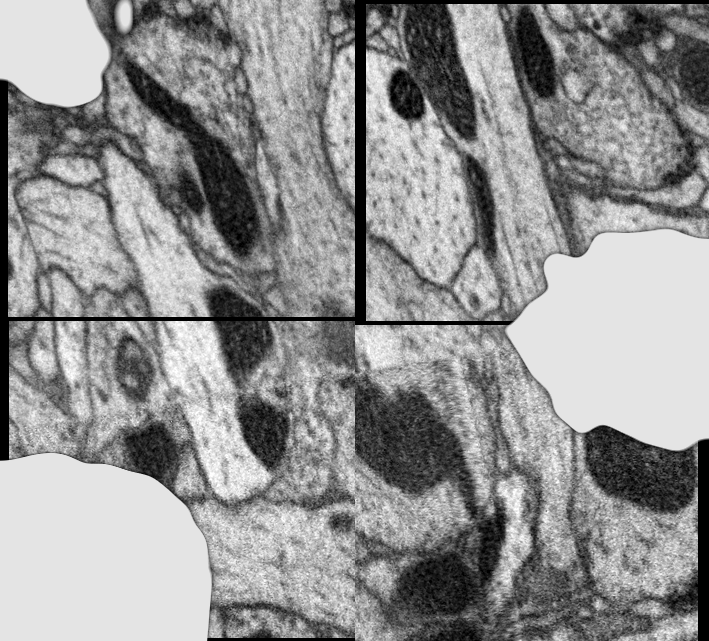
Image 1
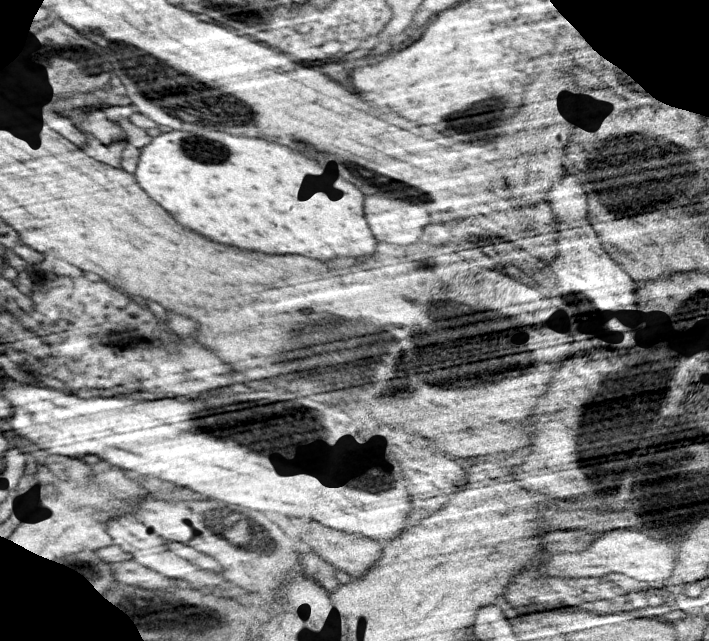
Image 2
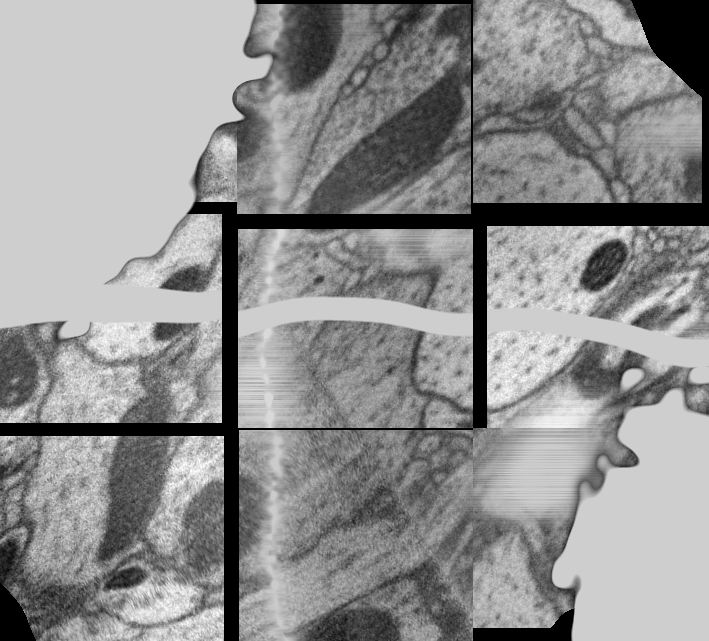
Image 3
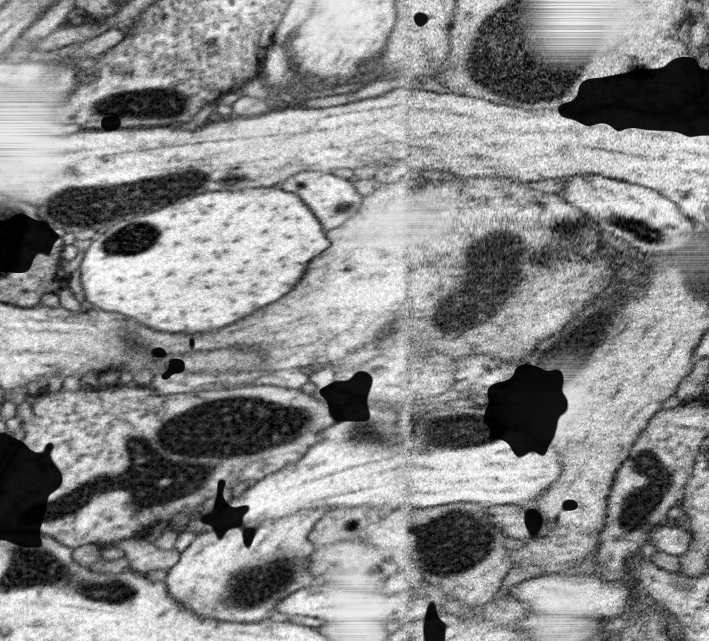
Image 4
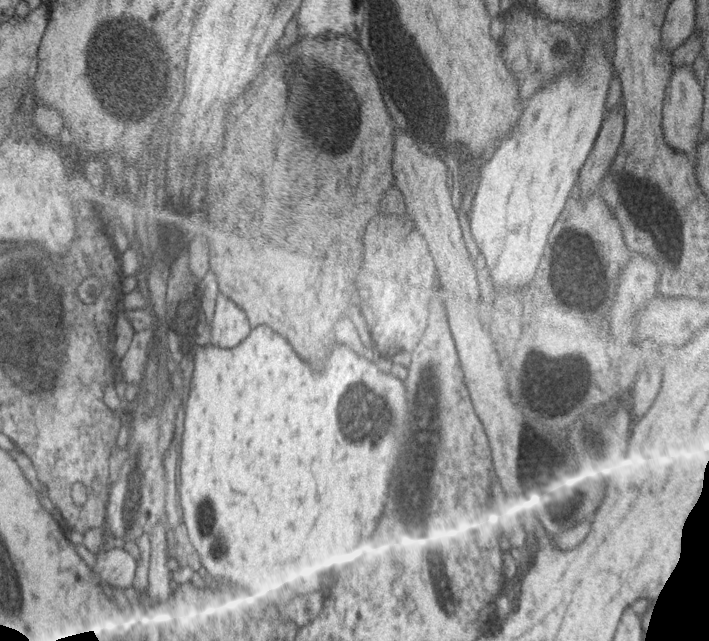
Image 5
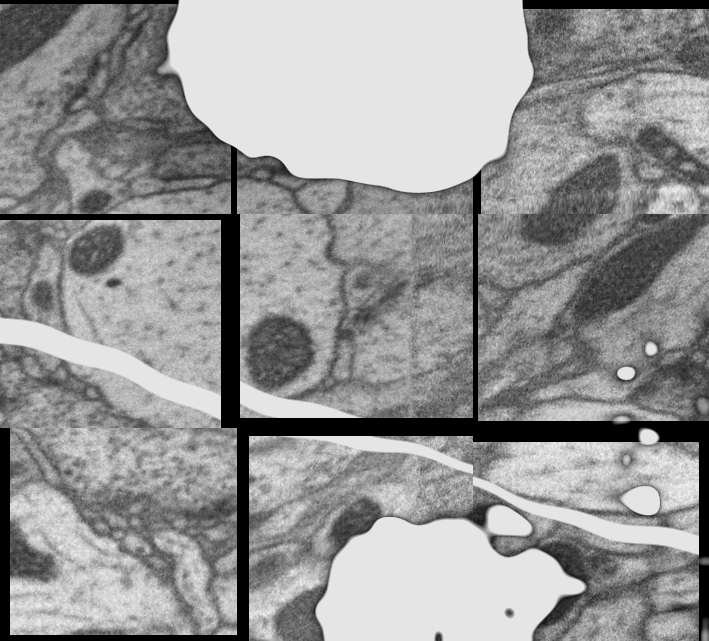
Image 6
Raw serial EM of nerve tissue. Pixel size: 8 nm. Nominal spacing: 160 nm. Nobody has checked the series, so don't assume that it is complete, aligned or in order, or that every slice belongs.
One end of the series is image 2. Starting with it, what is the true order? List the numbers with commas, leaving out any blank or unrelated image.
2, 1, 4, 3, 5, 6

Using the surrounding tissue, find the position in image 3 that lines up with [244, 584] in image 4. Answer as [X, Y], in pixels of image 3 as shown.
[307, 19]

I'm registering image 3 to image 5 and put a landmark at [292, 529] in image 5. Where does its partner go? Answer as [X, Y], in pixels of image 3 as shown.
[527, 173]

